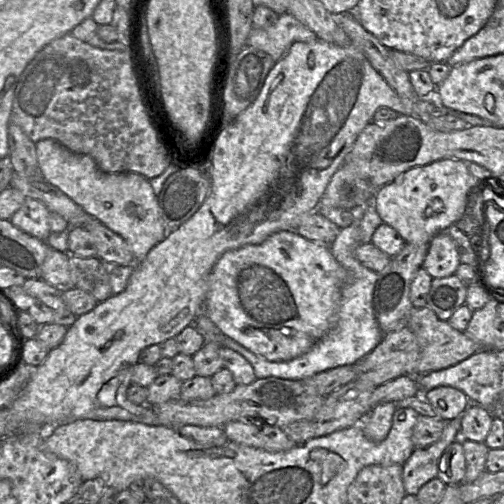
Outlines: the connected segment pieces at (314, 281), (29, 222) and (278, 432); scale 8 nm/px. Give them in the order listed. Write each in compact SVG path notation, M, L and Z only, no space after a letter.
M282 230L273 233L260 244L242 246L222 254L208 277L208 287L201 313L204 313L224 335L255 354L264 356L269 361L288 361L306 353L333 327L341 290L346 280L347 273L334 258L329 245L308 240L296 231Z
M26 198L9 221L27 234L46 241L51 230L49 226L50 211L38 200Z
M259 418L231 421L223 430L229 441L270 452L287 451L297 445L280 427Z

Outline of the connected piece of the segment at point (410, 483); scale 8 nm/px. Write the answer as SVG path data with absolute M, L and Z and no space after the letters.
M460 417L445 421L441 437L425 448L415 448L402 466L406 494L416 495L419 489L438 475L438 462L460 431Z

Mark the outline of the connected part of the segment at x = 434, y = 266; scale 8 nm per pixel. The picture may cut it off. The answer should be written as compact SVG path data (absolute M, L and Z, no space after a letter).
M447 232L436 234L428 244L422 267L432 278L446 278L455 274L460 264L452 237Z

